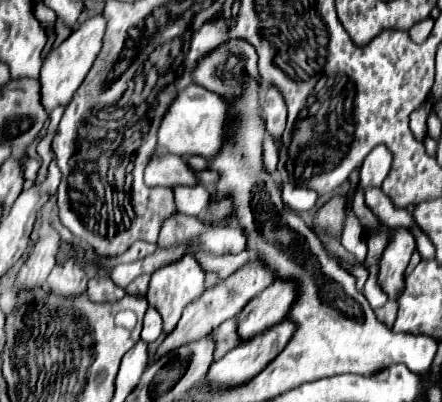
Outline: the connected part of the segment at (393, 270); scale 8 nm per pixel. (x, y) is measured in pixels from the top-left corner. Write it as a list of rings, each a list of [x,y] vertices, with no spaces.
[[[394,228],[392,230],[393,238],[385,250],[385,256],[381,258],[377,282],[387,292],[389,300],[397,300],[403,292],[403,286],[405,286],[403,272],[411,260],[411,254],[416,248],[416,241],[407,228]]]

